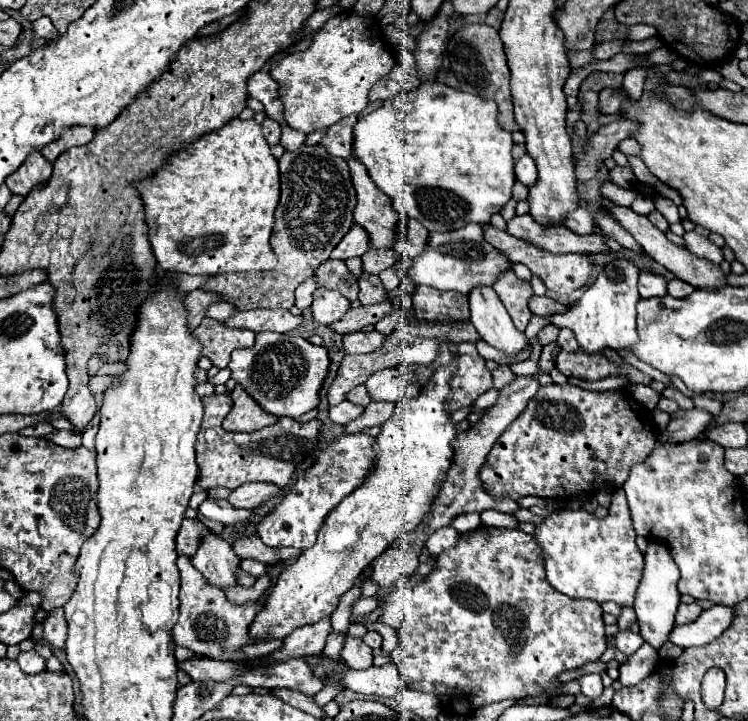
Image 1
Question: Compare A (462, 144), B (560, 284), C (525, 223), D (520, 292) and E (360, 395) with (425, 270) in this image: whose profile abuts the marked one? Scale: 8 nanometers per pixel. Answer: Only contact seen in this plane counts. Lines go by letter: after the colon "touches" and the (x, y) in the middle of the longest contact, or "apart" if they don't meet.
A: touches (457, 228)
B: touches (493, 246)
C: apart
D: touches (499, 274)
E: apart

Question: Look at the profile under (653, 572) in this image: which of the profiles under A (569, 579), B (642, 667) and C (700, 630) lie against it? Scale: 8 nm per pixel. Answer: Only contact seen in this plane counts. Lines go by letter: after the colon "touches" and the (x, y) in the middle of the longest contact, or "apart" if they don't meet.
A: touches (640, 579)
B: touches (651, 645)
C: touches (670, 631)

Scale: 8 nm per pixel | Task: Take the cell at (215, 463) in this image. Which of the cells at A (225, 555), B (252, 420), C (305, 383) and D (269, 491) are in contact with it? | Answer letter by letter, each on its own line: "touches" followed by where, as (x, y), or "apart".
A: apart
B: touches (244, 431)
C: touches (287, 416)
D: touches (259, 481)

